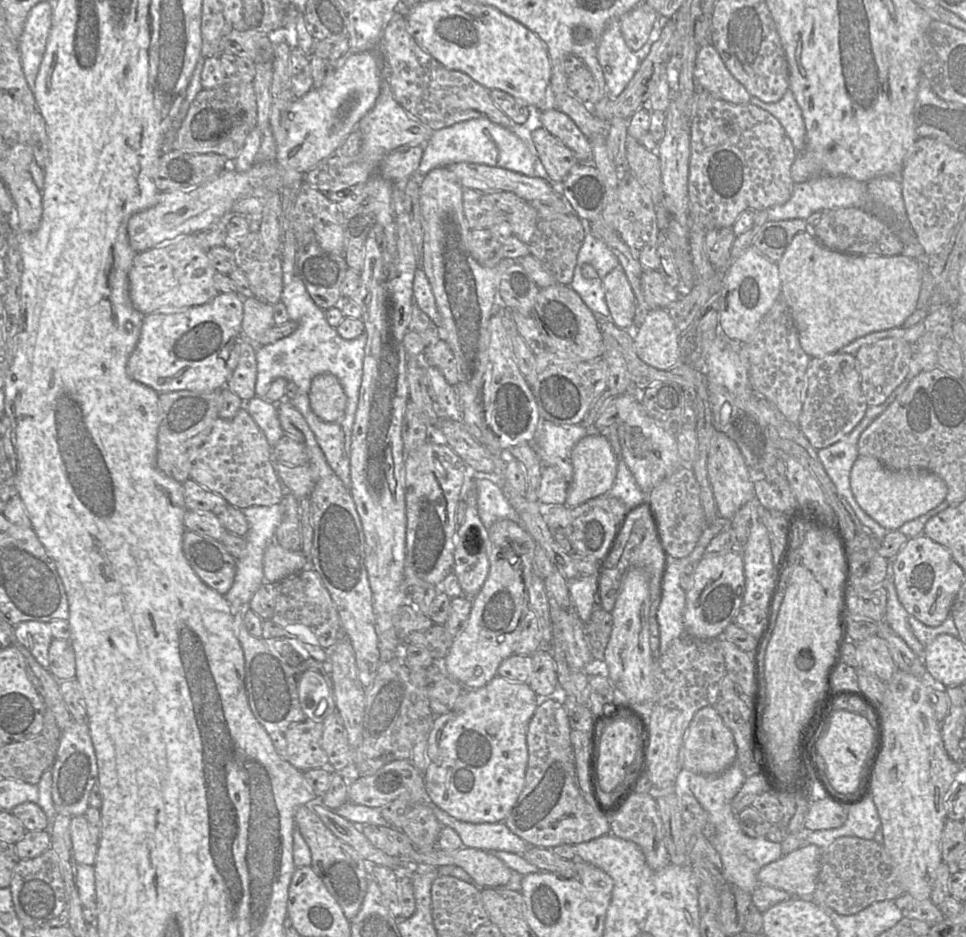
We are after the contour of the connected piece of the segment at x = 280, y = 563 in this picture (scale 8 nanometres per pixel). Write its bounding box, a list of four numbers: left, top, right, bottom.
[263,542,309,584]

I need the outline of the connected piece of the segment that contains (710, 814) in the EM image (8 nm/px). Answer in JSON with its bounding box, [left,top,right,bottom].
[689,760,811,895]

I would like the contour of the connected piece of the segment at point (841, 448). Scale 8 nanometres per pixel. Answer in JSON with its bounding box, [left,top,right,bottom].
[817,392,896,539]

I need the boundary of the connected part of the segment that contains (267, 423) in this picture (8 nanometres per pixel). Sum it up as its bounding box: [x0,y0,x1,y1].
[244,396,285,447]

